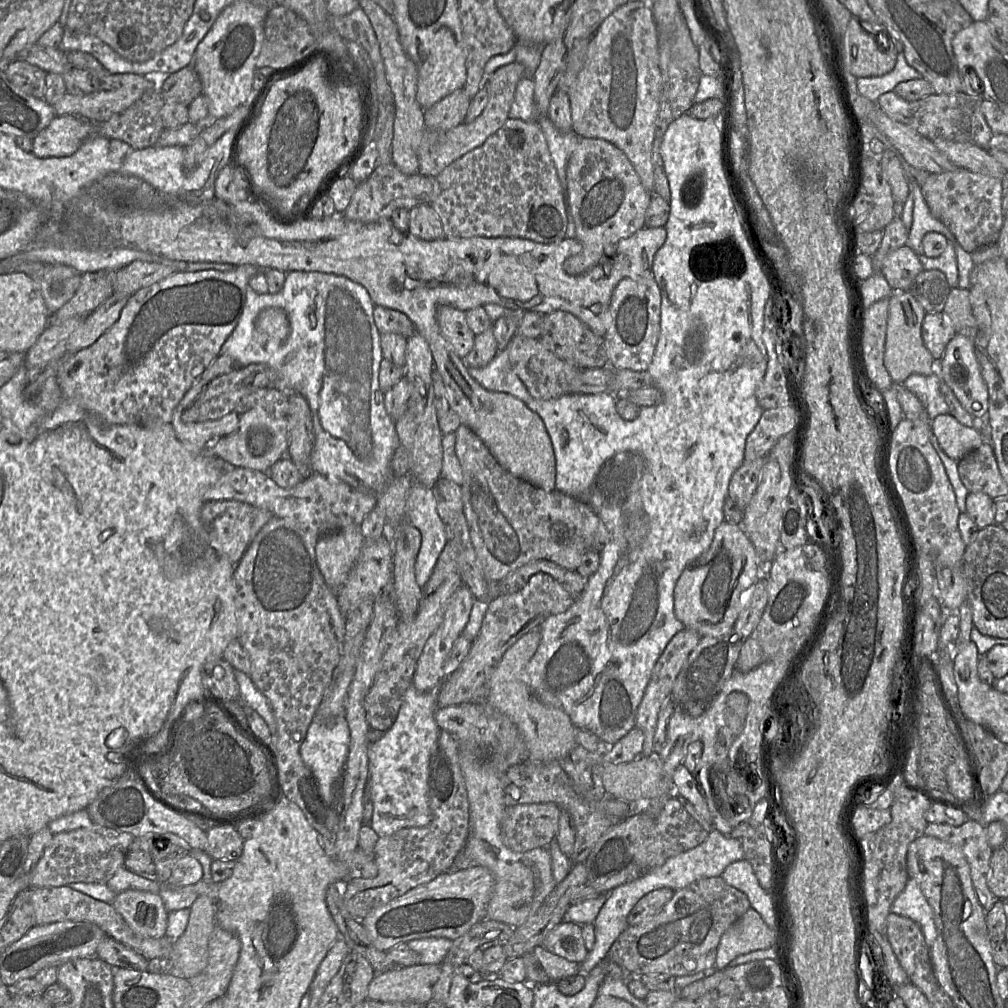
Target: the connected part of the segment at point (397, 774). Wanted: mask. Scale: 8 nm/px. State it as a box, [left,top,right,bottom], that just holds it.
[368,685,441,838]

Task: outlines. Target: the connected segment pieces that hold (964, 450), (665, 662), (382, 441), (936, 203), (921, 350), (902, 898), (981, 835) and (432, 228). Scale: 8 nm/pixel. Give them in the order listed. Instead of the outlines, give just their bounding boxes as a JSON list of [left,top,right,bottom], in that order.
[[931,413,984,461],[635,629,702,756],[249,269,447,589],[913,168,1004,253],[884,291,936,384],[891,877,937,948],[925,820,999,911],[409,204,445,241]]

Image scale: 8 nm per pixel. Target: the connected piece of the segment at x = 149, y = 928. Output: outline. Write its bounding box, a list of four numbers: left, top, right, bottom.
[112,890,169,938]

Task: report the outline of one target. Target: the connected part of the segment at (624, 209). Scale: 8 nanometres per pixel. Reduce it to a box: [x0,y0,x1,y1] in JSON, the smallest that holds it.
[563,138,652,276]

